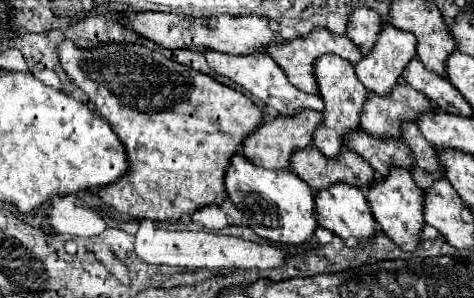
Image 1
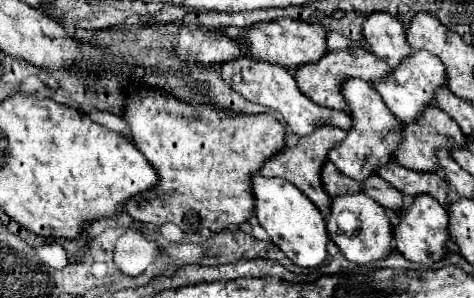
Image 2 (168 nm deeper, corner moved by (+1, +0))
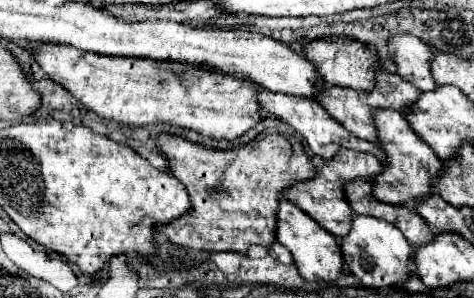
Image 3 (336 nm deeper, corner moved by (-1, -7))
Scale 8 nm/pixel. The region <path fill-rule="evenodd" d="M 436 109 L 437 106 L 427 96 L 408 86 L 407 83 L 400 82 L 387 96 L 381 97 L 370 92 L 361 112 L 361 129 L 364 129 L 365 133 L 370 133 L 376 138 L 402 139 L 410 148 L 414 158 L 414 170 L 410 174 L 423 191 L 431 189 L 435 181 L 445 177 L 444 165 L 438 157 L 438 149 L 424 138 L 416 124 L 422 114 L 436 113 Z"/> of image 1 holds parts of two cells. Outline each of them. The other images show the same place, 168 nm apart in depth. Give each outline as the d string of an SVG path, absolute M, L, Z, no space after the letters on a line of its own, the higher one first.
M400 82L387 96L369 93L361 112L361 129L376 138L402 139L402 121L418 122L422 114L436 113L436 109L427 96Z
M402 121L402 140L412 151L414 170L410 172L423 191L431 189L431 185L445 177L444 165L438 157L438 149L426 140L413 121Z

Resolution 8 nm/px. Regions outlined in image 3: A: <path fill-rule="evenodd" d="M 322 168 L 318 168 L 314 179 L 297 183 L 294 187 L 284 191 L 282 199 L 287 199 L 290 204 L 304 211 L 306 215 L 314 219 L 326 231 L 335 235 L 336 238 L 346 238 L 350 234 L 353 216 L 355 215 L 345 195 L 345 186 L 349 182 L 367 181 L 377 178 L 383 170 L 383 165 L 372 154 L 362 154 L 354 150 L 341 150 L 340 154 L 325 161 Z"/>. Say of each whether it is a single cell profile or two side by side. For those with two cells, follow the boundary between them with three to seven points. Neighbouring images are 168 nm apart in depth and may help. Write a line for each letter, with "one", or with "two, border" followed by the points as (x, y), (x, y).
A: one

